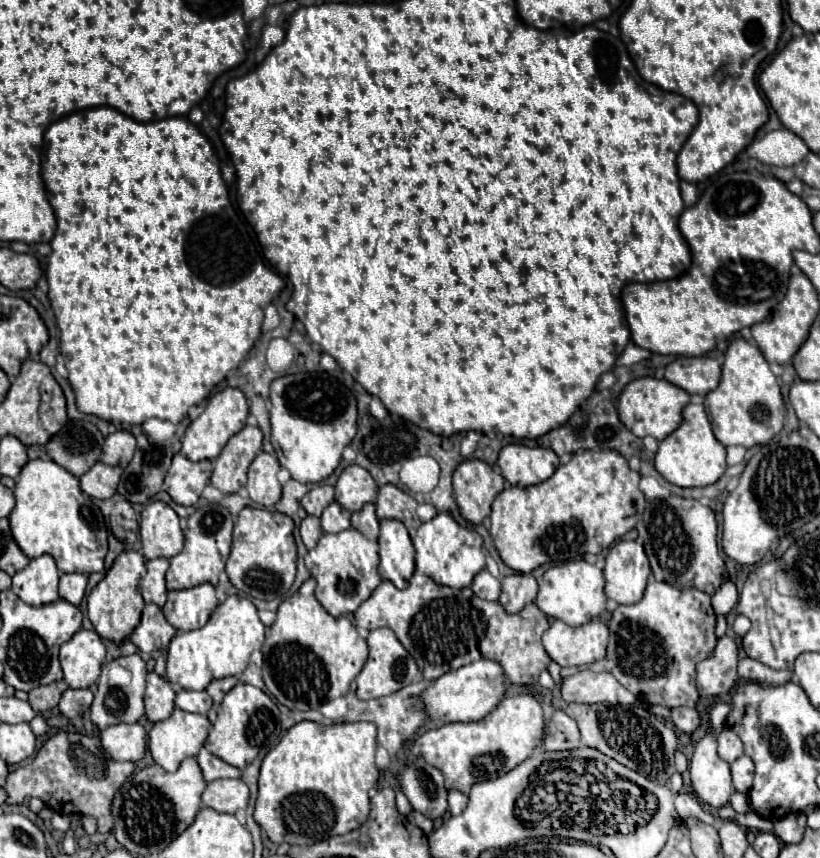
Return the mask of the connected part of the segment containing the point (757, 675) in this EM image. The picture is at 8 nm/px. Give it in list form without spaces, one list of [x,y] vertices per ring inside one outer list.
[[[743,658],[743,660],[739,660],[739,676],[745,682],[757,682],[757,684],[775,686],[775,684],[779,684],[779,680],[781,680],[781,684],[789,682],[793,672],[791,670],[777,672],[777,670],[765,666],[765,664],[761,664],[761,662],[753,660],[753,658]]]

